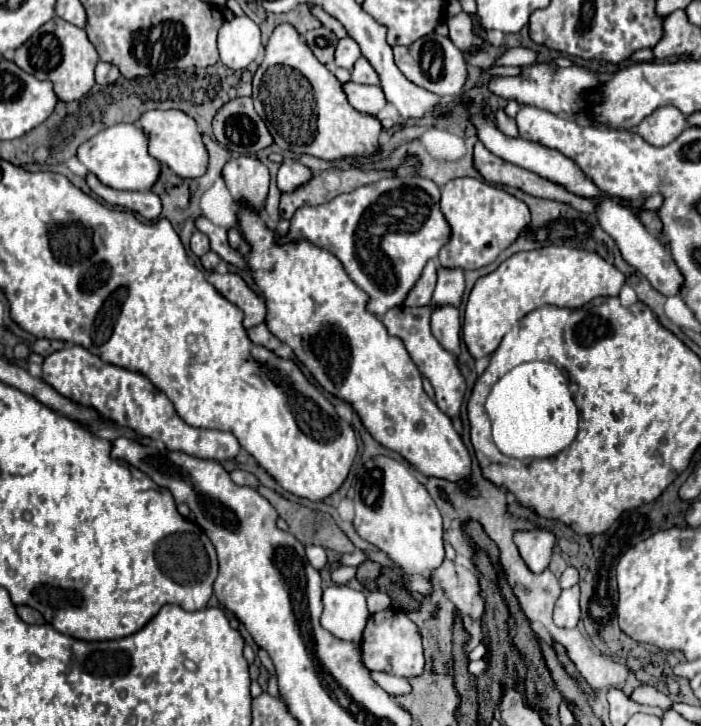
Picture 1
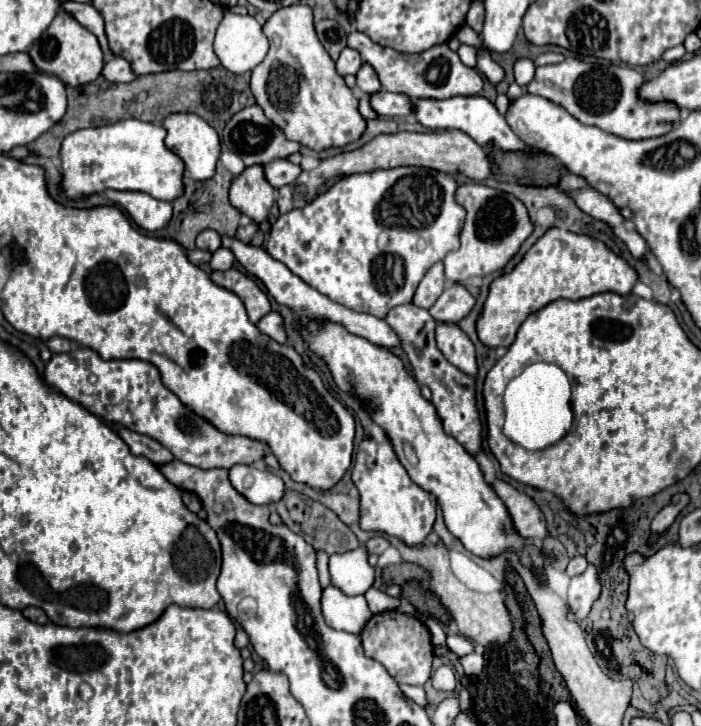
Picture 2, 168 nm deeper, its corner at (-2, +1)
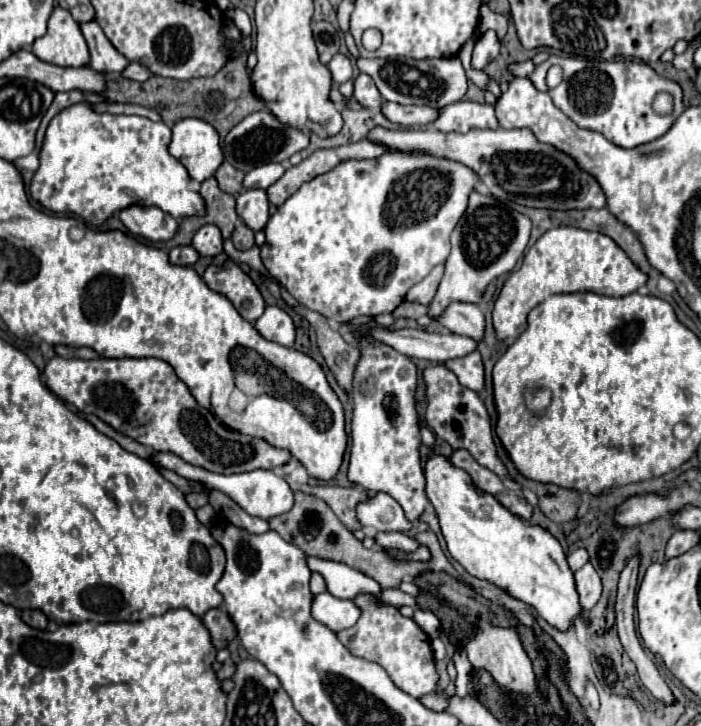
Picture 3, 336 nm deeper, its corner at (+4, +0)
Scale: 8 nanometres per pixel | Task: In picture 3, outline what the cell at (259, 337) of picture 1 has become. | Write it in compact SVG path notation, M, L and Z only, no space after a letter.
M266 306L264 314L254 322L256 330L270 342L280 346L294 346L296 326L280 306Z

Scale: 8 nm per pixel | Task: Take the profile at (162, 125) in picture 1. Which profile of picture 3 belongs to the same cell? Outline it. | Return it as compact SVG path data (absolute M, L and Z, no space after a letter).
M186 118L174 124L170 154L178 158L186 166L190 178L198 182L214 176L224 160L218 132L198 118Z

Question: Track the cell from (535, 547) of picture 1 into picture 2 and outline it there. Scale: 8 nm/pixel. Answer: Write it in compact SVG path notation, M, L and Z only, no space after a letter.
M496 481L494 491L500 495L504 505L508 507L514 529L524 539L540 539L540 541L546 539L546 535L548 535L546 519L530 497L526 497L524 493L518 493L512 485L508 485L504 481Z

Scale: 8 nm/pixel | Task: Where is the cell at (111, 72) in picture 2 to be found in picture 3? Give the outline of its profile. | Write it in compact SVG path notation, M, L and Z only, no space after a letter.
M132 62L124 72L122 72L122 76L126 76L126 78L130 78L130 80L138 80L138 82L144 82L144 80L148 80L150 76L152 76L152 72L144 66L144 64L138 64L138 62Z

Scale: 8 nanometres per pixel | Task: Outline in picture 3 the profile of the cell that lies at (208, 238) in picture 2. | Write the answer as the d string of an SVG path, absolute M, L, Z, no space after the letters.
M212 224L202 226L196 232L192 246L196 248L196 252L200 256L212 256L214 258L214 256L222 254L222 234L220 234L218 226L212 226Z

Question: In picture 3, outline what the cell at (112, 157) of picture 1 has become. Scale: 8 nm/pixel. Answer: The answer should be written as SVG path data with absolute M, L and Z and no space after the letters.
M88 102L72 104L58 112L44 132L38 154L40 164L30 182L30 196L50 212L76 214L94 226L102 226L114 212L130 206L156 206L176 220L204 216L206 204L198 192L190 190L188 170L168 152L170 138L172 130L164 122L152 122L144 116L96 112Z

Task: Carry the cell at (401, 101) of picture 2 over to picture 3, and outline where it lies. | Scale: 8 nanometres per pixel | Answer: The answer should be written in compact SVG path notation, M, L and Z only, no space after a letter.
M388 102L382 108L384 116L396 124L402 126L430 126L440 110L438 108L430 108L430 106L394 106L394 102Z

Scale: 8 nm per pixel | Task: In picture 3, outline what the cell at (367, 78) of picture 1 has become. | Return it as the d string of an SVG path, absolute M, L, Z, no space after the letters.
M360 74L354 80L354 98L364 108L380 108L382 104L382 96L378 94L378 88L374 86L374 82L370 82L370 78L366 78L366 74Z

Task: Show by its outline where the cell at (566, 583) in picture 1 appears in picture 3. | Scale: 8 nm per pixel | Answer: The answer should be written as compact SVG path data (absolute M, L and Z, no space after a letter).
M578 548L578 550L574 550L572 554L568 554L568 564L570 564L572 572L580 570L586 562L588 562L588 552L586 552L584 548Z

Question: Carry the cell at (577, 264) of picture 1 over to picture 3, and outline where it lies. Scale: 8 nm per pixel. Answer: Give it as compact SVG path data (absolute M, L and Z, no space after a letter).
M574 226L552 228L526 252L522 266L506 280L494 304L492 320L500 340L516 338L526 330L528 312L552 294L596 292L604 296L626 296L644 286L648 276L628 258L628 254L606 234L588 232Z

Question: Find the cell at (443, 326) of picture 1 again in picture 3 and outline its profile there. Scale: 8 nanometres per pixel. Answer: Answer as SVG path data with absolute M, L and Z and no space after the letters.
M478 352L468 354L466 358L456 358L454 362L446 362L446 366L456 374L462 386L474 392L484 390L484 364Z

